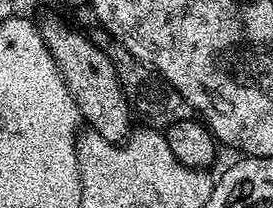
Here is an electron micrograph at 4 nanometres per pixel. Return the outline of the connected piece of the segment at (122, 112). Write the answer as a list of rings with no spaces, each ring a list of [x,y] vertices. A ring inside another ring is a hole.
[[[48,16],[44,21],[39,21],[38,27],[40,36],[46,42],[46,50],[50,50],[66,82],[66,90],[70,90],[78,106],[81,121],[91,131],[102,134],[106,142],[117,146],[123,144],[133,127],[134,113],[122,94],[122,86],[118,82],[112,59],[85,33],[83,36],[78,29],[71,28],[66,21],[59,20],[56,16]]]

